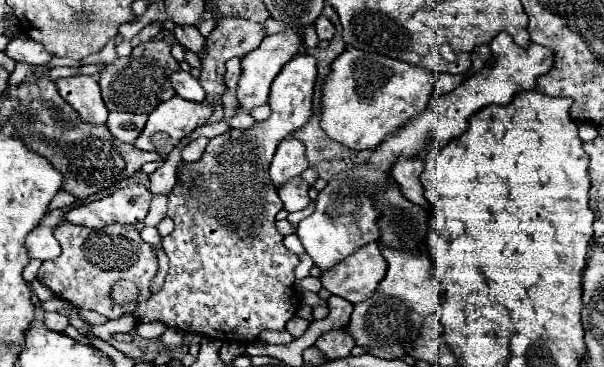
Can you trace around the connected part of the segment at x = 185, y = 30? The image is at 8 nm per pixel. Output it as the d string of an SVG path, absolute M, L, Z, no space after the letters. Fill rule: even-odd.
M177 25L174 29L174 37L192 53L196 53L200 59L202 55L206 55L206 47L204 47L204 37L200 35L198 27L192 27L192 25Z

